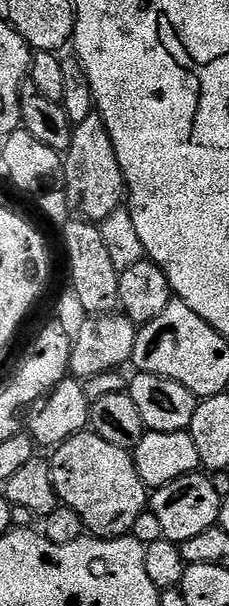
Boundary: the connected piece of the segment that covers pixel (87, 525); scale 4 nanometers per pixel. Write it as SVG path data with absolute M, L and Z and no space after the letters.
M91 432L75 434L61 446L55 447L51 454L50 465L56 497L63 505L78 512L85 531L93 538L123 538L131 535L134 520L145 514L150 506L150 490L138 476L135 457L129 451L117 448L107 440L102 440L102 436Z

